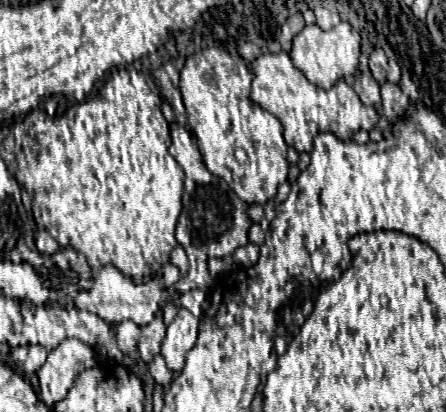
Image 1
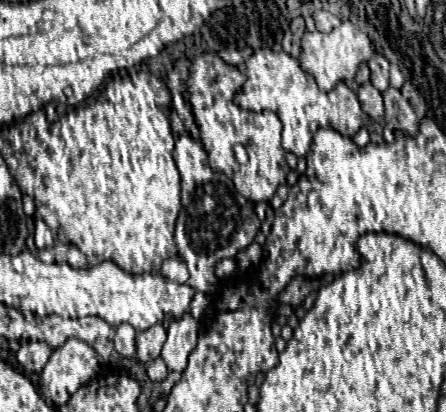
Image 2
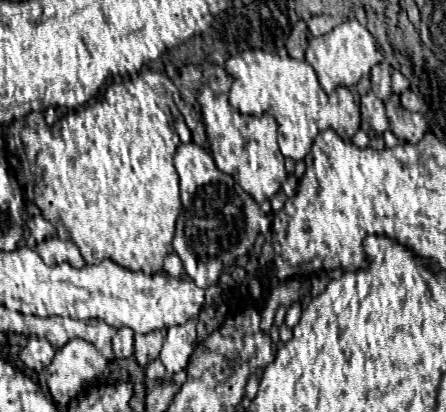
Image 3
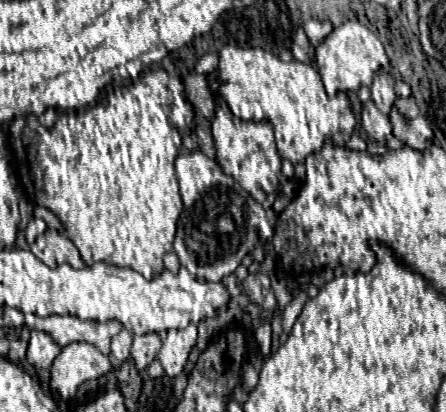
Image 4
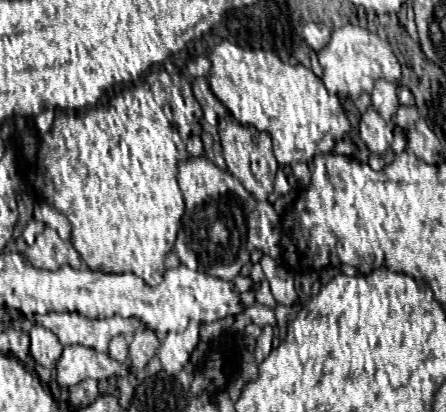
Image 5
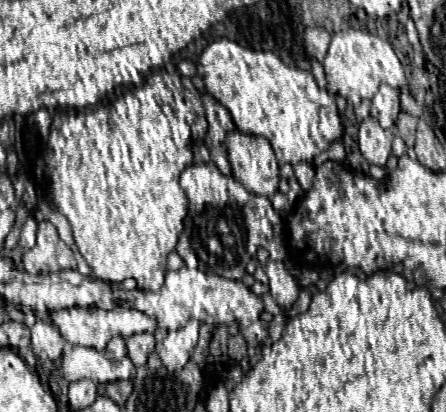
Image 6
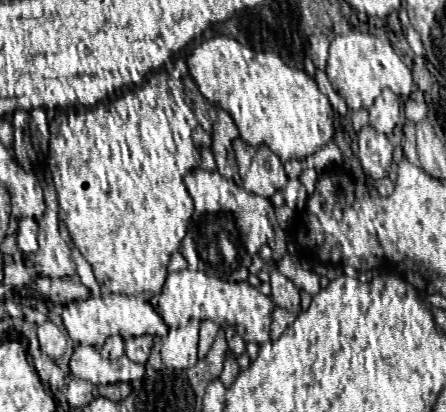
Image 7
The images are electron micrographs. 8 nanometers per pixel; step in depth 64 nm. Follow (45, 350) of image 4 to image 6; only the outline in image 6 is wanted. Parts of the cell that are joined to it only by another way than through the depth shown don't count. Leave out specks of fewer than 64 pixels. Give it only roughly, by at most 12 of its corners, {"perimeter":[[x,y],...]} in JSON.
{"perimeter":[[38,320],[32,344],[40,360],[54,362],[66,342],[54,324]]}

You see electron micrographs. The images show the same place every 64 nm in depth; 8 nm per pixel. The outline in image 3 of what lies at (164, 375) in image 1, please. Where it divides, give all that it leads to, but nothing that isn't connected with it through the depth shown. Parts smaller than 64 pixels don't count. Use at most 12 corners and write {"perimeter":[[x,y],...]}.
{"perimeter":[[156,358],[146,366],[146,376],[158,380],[166,374],[164,364]]}

